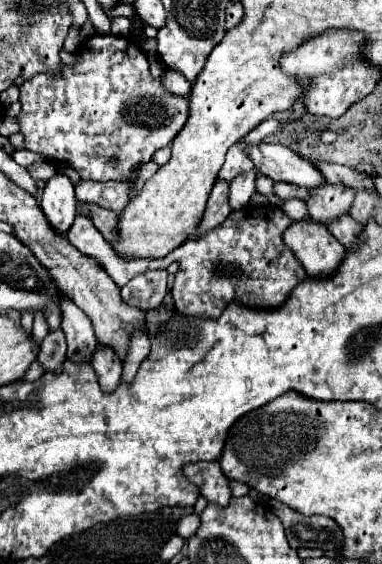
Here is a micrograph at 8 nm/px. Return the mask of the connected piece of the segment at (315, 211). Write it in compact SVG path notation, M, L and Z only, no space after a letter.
M323 183L315 189L309 189L309 197L305 199L309 217L321 223L327 223L339 215L345 215L353 203L355 191L345 185Z

